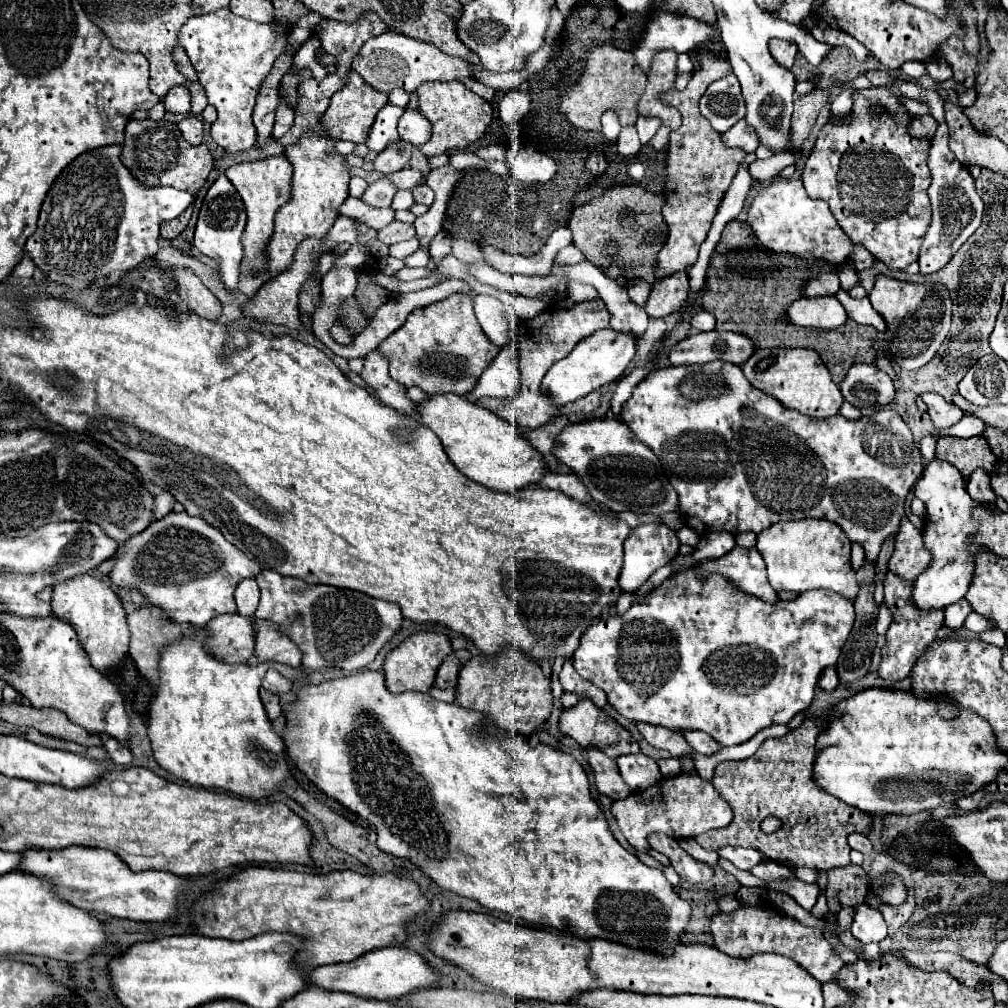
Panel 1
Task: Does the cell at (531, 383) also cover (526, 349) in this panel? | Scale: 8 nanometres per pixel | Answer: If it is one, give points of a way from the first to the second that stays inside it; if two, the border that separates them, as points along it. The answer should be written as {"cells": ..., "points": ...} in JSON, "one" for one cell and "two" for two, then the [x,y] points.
{"cells":"one","points":[[528,366]]}

